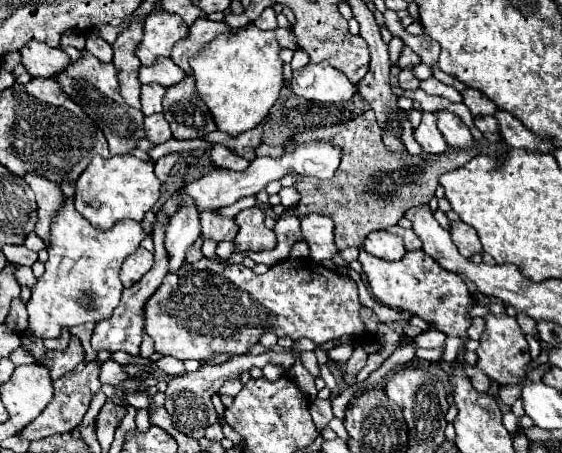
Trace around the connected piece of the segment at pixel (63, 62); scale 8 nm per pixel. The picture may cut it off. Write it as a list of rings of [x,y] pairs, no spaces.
[[[38,41],[24,45],[20,53],[22,53],[22,63],[32,77],[52,79],[54,75],[66,71],[72,63],[70,57],[60,47],[52,49],[46,43],[38,43]]]

